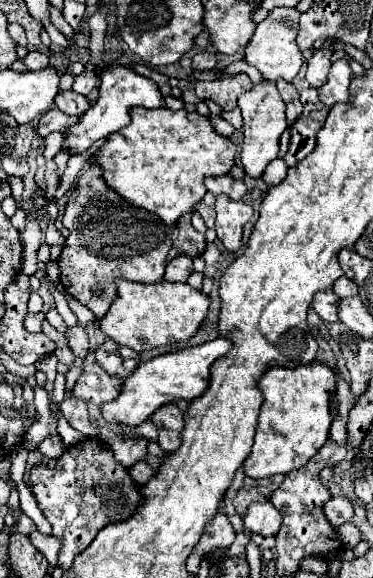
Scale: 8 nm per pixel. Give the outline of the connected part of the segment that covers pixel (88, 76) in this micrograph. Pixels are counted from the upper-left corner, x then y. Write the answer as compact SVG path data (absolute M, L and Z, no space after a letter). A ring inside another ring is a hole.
M93 62L85 64L85 72L83 72L83 74L79 74L79 76L75 78L75 84L73 84L73 90L75 90L75 92L79 92L79 94L87 96L87 94L95 88L97 74L93 72L93 66L95 66Z

